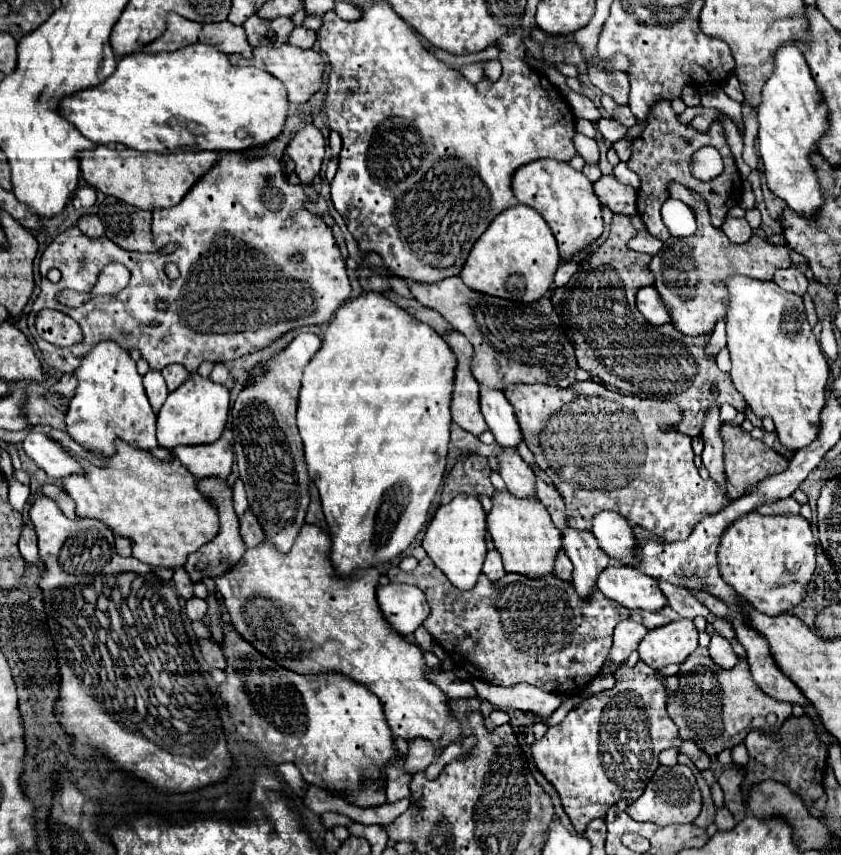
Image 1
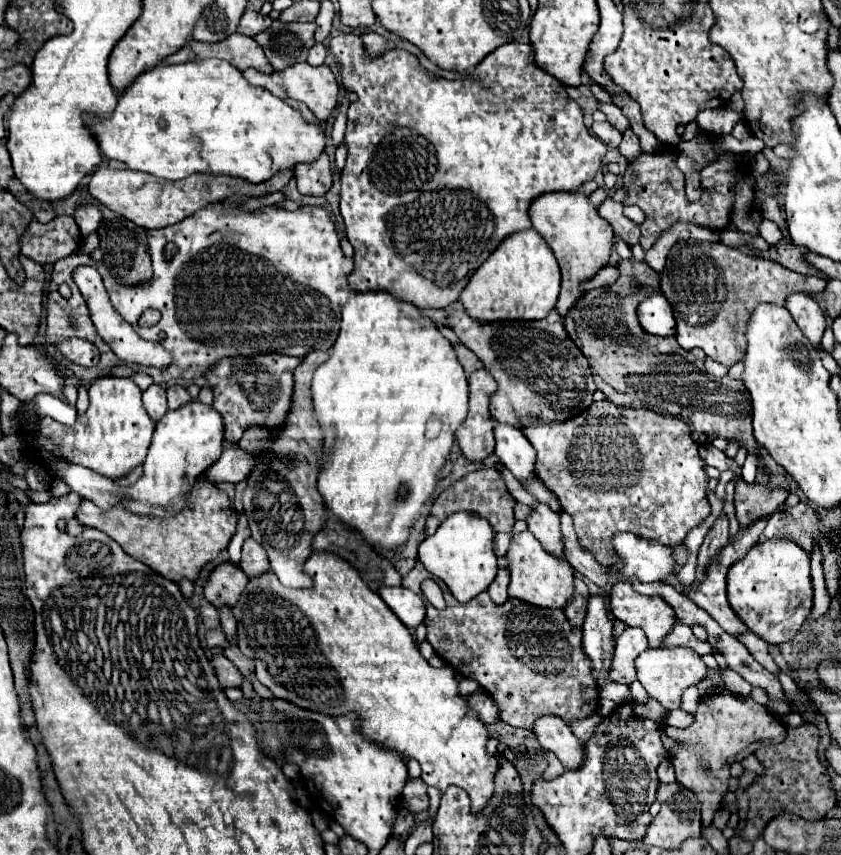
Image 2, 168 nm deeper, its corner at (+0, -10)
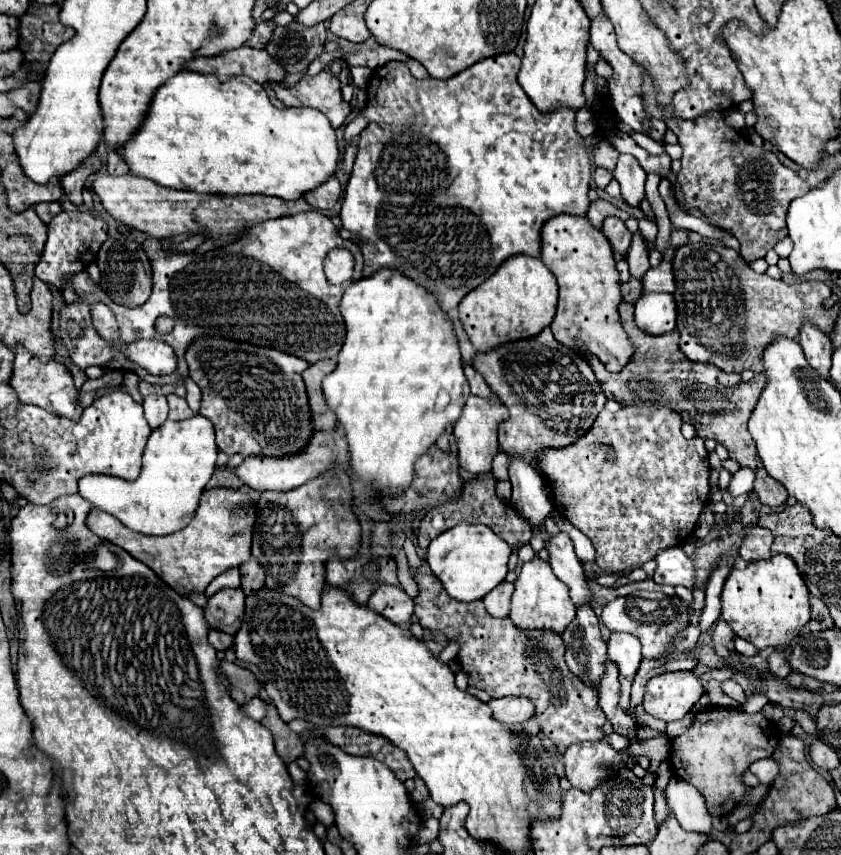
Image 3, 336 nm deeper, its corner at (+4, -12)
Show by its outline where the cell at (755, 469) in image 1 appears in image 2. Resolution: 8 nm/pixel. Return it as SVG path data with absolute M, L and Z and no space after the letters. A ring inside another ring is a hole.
M736 477L734 485L734 507L740 525L748 525L752 517L764 517L764 513L774 513L788 497L788 491L782 487L770 489L760 483L746 483L742 481L742 477Z

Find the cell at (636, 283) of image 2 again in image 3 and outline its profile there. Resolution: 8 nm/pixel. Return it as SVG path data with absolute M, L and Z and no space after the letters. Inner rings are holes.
M628 303L620 305L620 321L630 337L630 341L636 345L636 353L632 361L620 371L610 373L606 367L596 359L588 357L588 363L592 371L596 373L600 385L604 387L604 393L608 399L618 401L620 405L662 405L672 407L684 415L684 421L694 423L696 431L704 439L712 439L722 443L730 451L730 459L738 461L740 467L748 467L754 471L754 491L758 493L762 505L774 509L778 505L784 505L788 499L788 493L780 483L776 483L760 463L760 457L756 455L756 443L748 433L748 419L758 403L758 397L768 383L768 377L764 373L758 373L750 383L742 383L734 389L724 389L718 385L716 377L720 373L718 367L712 363L694 363L680 351L680 331L674 329L666 335L648 335L640 331L634 323L634 307Z

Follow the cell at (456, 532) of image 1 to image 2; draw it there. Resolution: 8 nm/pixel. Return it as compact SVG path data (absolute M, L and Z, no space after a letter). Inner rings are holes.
M458 511L452 513L436 529L434 535L428 535L420 543L420 561L434 577L442 579L448 585L448 589L460 603L466 603L484 589L488 589L488 585L496 577L498 565L492 549L492 537L494 531L488 521L484 521L484 517L468 511Z

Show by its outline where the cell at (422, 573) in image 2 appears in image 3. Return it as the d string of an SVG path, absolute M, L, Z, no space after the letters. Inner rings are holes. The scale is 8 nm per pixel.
M418 573L416 583L418 583L420 593L414 599L414 603L416 603L414 613L420 621L420 625L426 627L426 629L432 629L432 631L442 631L450 641L460 643L458 661L460 661L462 669L470 675L472 687L486 691L492 699L506 697L506 695L528 697L536 707L534 721L538 721L542 725L542 731L554 741L554 745L558 747L560 753L564 753L572 743L596 741L596 739L604 737L606 717L604 717L604 711L598 707L598 695L592 691L590 685L582 683L580 679L576 679L576 675L572 675L568 671L568 665L564 661L566 647L564 647L560 635L552 633L552 631L520 631L520 629L514 627L510 617L496 619L496 617L488 615L482 601L458 603L458 601L448 597L444 585L434 575Z

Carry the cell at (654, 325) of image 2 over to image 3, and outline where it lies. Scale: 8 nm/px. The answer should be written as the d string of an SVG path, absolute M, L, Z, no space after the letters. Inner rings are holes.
M644 293L636 303L636 325L650 335L662 335L676 327L676 301L670 293Z

